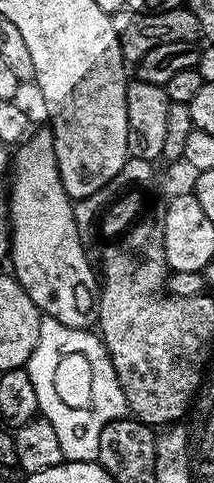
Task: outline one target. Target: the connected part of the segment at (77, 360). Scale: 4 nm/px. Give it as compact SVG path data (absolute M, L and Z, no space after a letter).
M44 317L41 333L37 337L37 349L33 349L25 370L29 373L29 381L33 381L34 391L42 396L39 400L39 415L53 425L61 441L64 460L68 463L96 462L101 445L101 429L105 429L109 421L117 421L128 414L125 393L117 381L117 373L102 338L94 330L61 325L61 321Z

